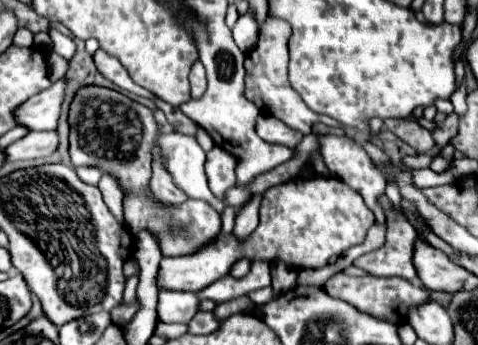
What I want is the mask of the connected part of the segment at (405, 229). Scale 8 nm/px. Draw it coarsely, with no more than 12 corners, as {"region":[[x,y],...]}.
{"region":[[387,195],[385,245],[353,265],[373,277],[417,277],[417,233]]}

